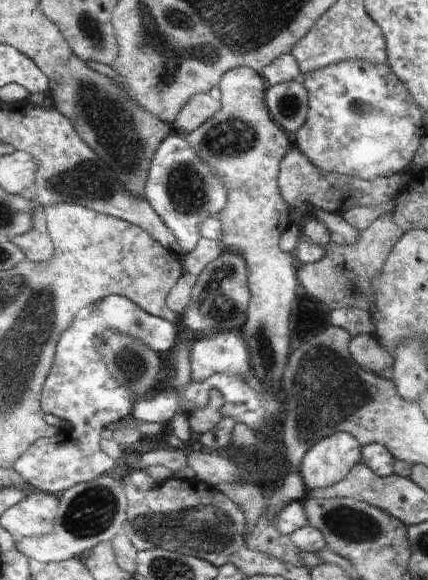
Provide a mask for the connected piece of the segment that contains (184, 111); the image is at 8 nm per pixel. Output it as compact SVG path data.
M209 92L194 94L185 106L180 108L172 127L177 134L188 134L209 120L221 107L221 99L214 99Z

